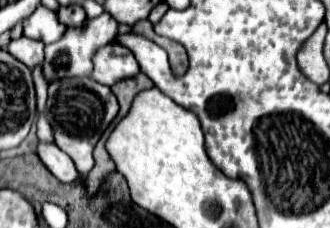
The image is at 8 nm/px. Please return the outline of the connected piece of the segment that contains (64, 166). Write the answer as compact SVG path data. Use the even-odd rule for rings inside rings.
M38 142L36 148L38 158L44 162L44 166L64 184L74 182L80 174L76 170L76 166L72 166L72 160L68 158L68 154L64 154L54 142Z

